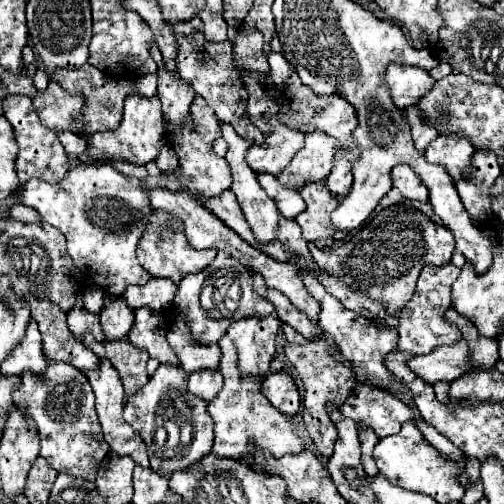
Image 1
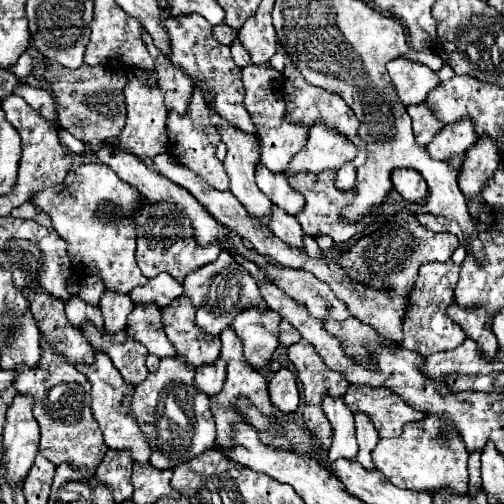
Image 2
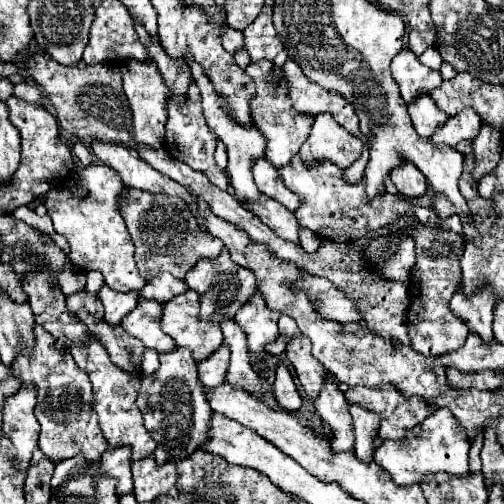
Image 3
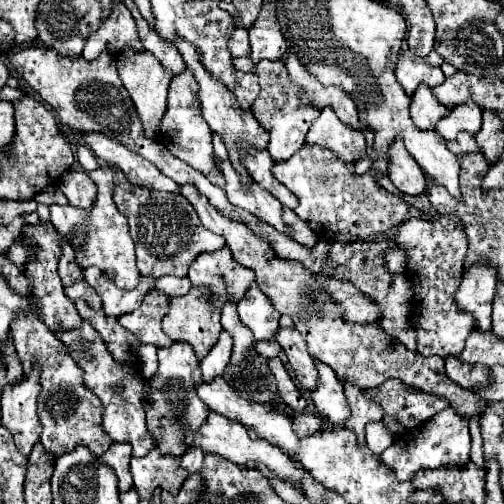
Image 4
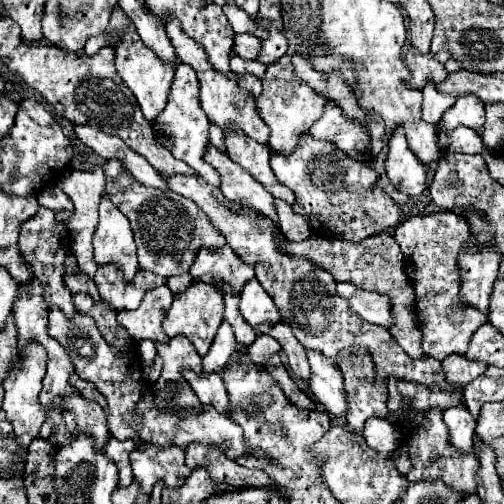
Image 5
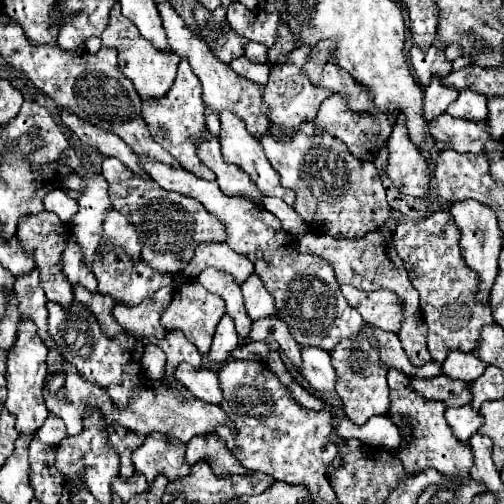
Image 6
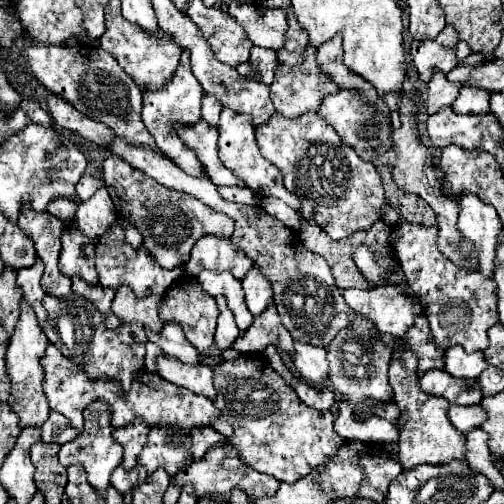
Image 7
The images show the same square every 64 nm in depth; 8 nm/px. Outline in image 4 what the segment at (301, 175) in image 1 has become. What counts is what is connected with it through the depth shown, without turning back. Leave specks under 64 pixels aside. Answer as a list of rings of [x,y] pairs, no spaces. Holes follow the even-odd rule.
[[[332,108],[322,110],[320,118],[310,126],[306,140],[308,144],[318,144],[322,148],[334,150],[348,164],[354,164],[356,160],[366,156],[364,134],[340,122],[340,118],[332,112]]]

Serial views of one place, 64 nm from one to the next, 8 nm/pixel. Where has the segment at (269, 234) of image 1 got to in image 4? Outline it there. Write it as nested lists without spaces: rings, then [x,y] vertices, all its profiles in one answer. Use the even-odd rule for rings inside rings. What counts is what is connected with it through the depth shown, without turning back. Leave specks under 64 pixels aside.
[[[180,40],[180,44],[176,44],[176,48],[178,48],[178,52],[182,54],[186,66],[194,72],[196,82],[198,82],[198,86],[200,86],[198,96],[200,96],[200,108],[202,108],[204,120],[208,122],[208,126],[210,126],[214,132],[218,132],[218,134],[224,138],[234,168],[242,174],[242,182],[248,184],[252,178],[250,178],[250,174],[246,172],[246,168],[240,164],[240,146],[238,146],[238,144],[244,142],[244,144],[252,144],[254,148],[266,148],[266,146],[268,146],[268,132],[260,126],[258,120],[254,120],[254,116],[252,116],[250,110],[242,110],[242,108],[240,108],[236,96],[232,94],[230,88],[226,88],[226,86],[222,84],[222,80],[216,80],[210,72],[206,72],[206,68],[202,66],[200,54],[196,52],[196,46],[194,46],[194,44],[188,44],[186,40]]]

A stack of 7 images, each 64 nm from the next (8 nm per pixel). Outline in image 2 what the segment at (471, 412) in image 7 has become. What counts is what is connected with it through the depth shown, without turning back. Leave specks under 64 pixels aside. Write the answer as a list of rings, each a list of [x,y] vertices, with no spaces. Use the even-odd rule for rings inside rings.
[[[426,416],[420,422],[408,424],[402,436],[380,440],[372,452],[374,466],[398,488],[426,492],[440,492],[446,488],[454,494],[466,494],[468,450],[460,444],[460,440],[448,440],[440,428],[444,428],[444,420],[440,420],[440,416]],[[440,436],[444,436],[444,444],[440,444]]]

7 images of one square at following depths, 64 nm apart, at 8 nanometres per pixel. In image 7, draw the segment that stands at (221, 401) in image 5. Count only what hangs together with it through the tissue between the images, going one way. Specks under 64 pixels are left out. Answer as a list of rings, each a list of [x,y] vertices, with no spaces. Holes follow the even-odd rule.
[[[160,354],[156,358],[156,372],[186,390],[192,390],[196,394],[202,394],[210,400],[216,398],[216,390],[212,386],[212,368],[204,364],[184,364],[180,360],[172,360],[172,356]]]

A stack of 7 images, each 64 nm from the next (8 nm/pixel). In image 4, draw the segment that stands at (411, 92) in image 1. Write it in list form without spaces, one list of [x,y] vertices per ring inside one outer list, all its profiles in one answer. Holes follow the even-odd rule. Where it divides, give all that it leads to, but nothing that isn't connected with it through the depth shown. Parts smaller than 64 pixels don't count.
[[[406,50],[406,52],[400,54],[398,68],[396,68],[396,78],[398,78],[398,82],[402,82],[402,88],[410,96],[412,96],[412,92],[420,84],[426,84],[428,80],[430,88],[434,88],[444,82],[444,74],[442,74],[440,68],[426,64],[424,58],[412,54],[410,50]]]

